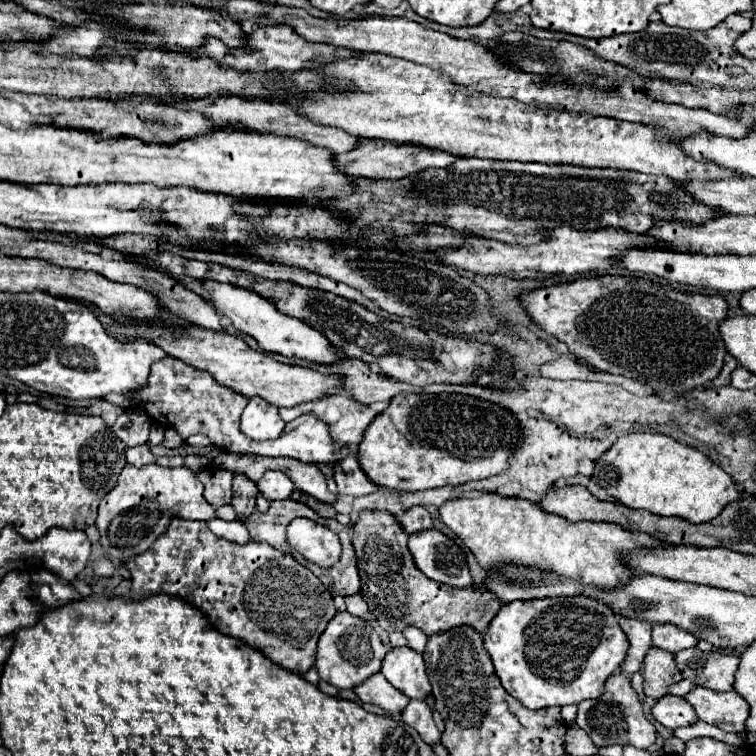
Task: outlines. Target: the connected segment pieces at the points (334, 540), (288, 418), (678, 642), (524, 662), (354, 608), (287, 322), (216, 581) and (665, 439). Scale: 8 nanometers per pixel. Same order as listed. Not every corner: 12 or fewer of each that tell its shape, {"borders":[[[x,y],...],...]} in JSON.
{"borders":[[[308,518],[288,524],[296,552],[322,568],[340,560],[340,538]],[[346,396],[280,408],[289,423],[314,412],[338,444],[358,446],[374,412]],[[654,624],[652,642],[666,652],[696,646],[696,638],[674,624]],[[590,596],[504,604],[484,634],[526,708],[602,696],[630,642]],[[360,594],[346,596],[348,612],[362,618],[368,604]],[[204,280],[208,302],[266,352],[338,360],[322,332],[246,288]],[[172,518],[128,560],[158,592],[304,674],[338,612],[290,554]],[[664,434],[596,460],[598,500],[710,522],[740,498],[718,464]]]}

